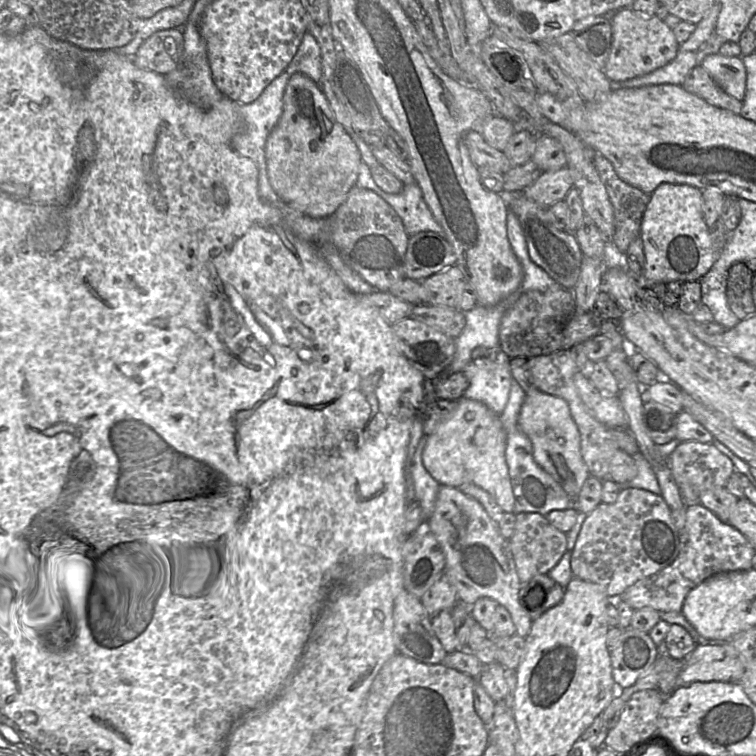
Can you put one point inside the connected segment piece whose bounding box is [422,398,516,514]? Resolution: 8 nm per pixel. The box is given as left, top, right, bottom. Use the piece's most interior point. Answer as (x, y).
(469, 448)

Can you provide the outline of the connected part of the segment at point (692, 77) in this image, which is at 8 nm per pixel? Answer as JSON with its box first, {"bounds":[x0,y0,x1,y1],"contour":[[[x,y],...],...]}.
{"bounds":[682,65,742,114],"contour":[[[701,65],[695,66],[687,74],[682,87],[714,106],[736,114],[741,111],[742,100],[728,95]]]}

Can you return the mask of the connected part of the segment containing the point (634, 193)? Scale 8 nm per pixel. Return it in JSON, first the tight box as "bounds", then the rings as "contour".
{"bounds":[594,153,650,253],"contour":[[[595,153],[594,164],[614,211],[614,232],[610,241],[625,253],[630,243],[640,236],[641,221],[650,194],[623,181],[602,154]]]}

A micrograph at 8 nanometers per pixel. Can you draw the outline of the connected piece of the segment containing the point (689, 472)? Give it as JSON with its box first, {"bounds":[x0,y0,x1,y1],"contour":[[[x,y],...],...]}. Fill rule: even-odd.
{"bounds":[667,442,736,506],"contour":[[[682,442],[667,458],[667,464],[679,487],[686,506],[698,505],[700,495],[715,487],[725,487],[727,480],[736,470],[733,462],[714,445],[697,442]]]}

